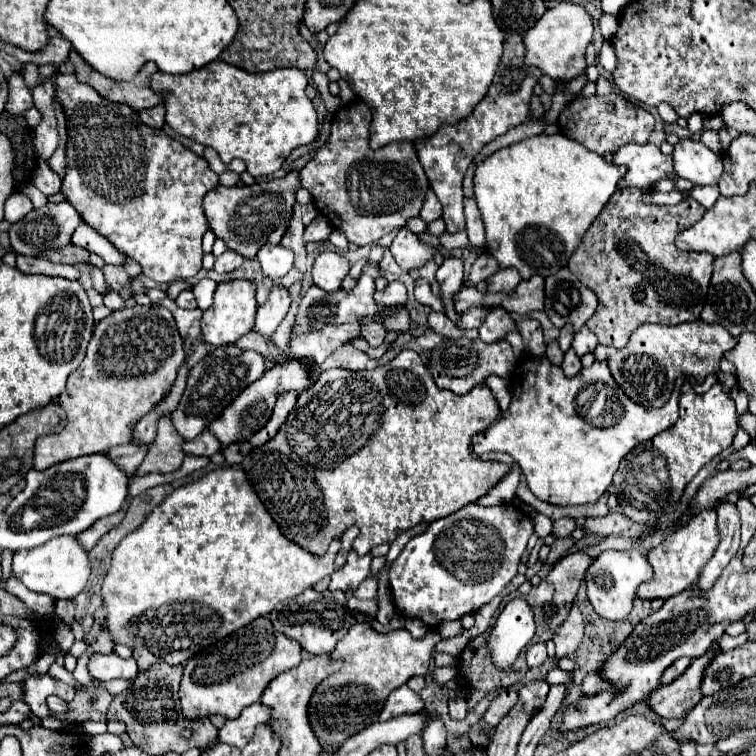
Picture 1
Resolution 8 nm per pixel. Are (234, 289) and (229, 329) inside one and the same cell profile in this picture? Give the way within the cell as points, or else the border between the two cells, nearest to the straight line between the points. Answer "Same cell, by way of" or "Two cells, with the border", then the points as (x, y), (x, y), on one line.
Same cell, by way of (238, 309)

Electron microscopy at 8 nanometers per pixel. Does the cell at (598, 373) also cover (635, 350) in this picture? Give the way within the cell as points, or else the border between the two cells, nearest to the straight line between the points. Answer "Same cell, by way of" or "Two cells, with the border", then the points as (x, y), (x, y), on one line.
Two cells, with the border (596, 361), (607, 362), (609, 370), (615, 382), (621, 387), (621, 390), (636, 405), (647, 408), (663, 407), (671, 397), (676, 379), (684, 376)

